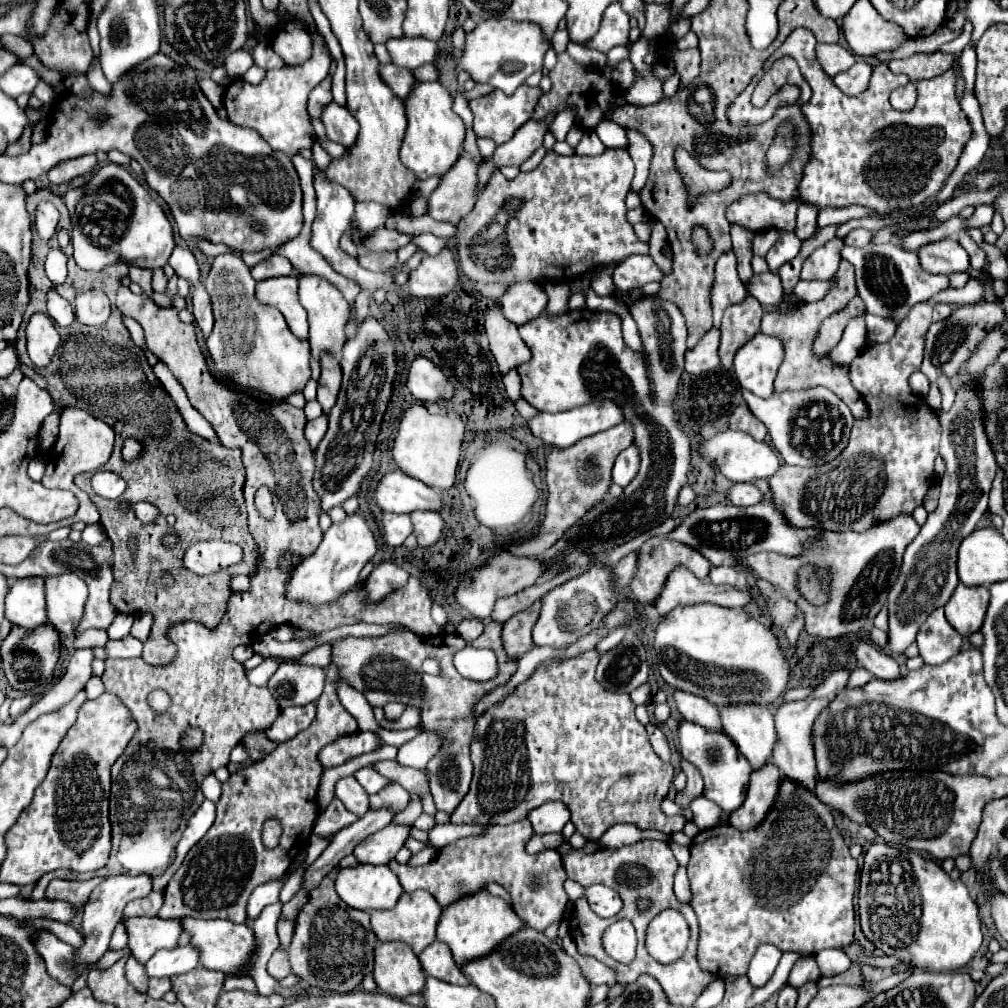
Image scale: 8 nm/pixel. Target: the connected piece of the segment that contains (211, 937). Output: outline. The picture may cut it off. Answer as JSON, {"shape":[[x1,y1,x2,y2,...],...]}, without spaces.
{"shape":[[182,919,182,925,186,931,192,935,192,945,200,949,200,963,206,969,222,971,228,975,240,973,246,975,252,967,252,961,258,951,258,939,254,931,246,925,236,925,232,921,222,921,222,919]]}

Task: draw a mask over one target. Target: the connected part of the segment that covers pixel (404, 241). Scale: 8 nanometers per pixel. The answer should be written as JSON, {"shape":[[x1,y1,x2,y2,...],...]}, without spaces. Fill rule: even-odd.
{"shape":[[378,229,374,235,372,235,372,241,368,241,366,249,368,251,396,251,404,245,408,245,410,241,414,239,414,235,406,235,406,233,400,233,400,231,394,231,394,229]]}

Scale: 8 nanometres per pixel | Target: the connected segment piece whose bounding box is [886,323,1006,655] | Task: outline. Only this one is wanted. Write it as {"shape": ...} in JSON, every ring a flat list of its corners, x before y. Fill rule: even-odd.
{"shape":[[1002,323,986,333,986,337,974,347,970,357,956,373,956,399,952,409,938,413,942,427,940,457,946,463,946,471,940,477,940,503,936,511,928,515,926,525,920,529,914,541,906,547,900,577,888,593,890,641,886,651,896,655,904,653,904,649,916,641,916,633,932,609,944,607,952,597,956,585,960,583,956,575,958,547,964,537,976,529,978,521,988,509,990,483,998,471,998,463,984,429,984,411,982,403,978,401,978,381,984,377,986,367,994,365,998,355,1006,349,1006,335,1000,331,1000,325]]}

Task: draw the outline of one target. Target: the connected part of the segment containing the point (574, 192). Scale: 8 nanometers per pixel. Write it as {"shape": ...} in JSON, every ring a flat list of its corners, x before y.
{"shape":[[606,149,598,157,572,155,562,157,548,151,542,163,516,179,506,179,500,171,476,201,474,209,462,217,456,231,458,263,462,273,476,283,490,281,522,281,550,279,556,283,572,283,576,275,600,265,618,263,630,255,646,255,648,243,642,243,632,225,626,221,626,195,634,177,634,163,626,149]]}

